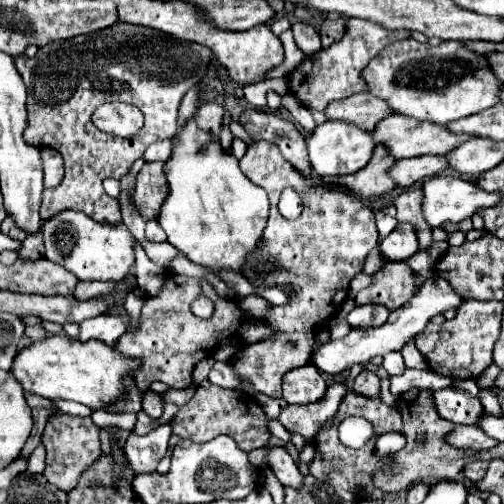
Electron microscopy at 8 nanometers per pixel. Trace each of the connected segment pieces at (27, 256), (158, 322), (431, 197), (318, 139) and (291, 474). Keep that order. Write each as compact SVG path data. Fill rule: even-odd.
M39 230L37 234L29 234L23 240L23 250L19 250L19 258L23 260L39 260L43 258L45 248L43 248L43 232Z
M173 274L169 282L169 298L167 298L167 284L163 286L159 300L147 298L141 310L141 328L137 332L129 330L127 334L123 334L123 338L119 338L115 348L143 362L141 370L137 372L137 382L141 392L145 392L149 384L155 380L165 382L171 388L187 388L193 384L191 380L193 366L209 356L221 338L232 338L237 334L235 329L243 323L234 314L233 309L238 308L235 301L221 298L209 282L183 282L183 276ZM201 294L209 296L215 302L215 314L209 320L197 318L189 308L189 304Z
M433 176L433 178L429 178L423 184L423 194L425 194L423 214L431 226L443 226L447 222L459 224L465 218L473 218L479 210L499 206L499 202L503 200L501 192L485 192L483 188L475 186L473 182L467 182L467 180L457 178L457 176Z
M329 120L329 122L317 126L317 130L311 134L311 138L307 142L309 162L315 170L315 174L319 174L319 176L343 176L343 174L353 174L353 172L361 170L371 160L375 146L377 146L377 142L373 140L373 136L367 130L363 130L351 122L345 122L345 120Z
M271 448L269 456L267 456L267 464L283 486L295 488L295 490L299 490L303 486L303 476L301 476L297 464L293 462L293 458L285 452L285 448Z

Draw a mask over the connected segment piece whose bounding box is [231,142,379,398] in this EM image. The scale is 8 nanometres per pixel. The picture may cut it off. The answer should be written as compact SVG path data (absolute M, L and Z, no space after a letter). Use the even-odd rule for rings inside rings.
M271 142L251 144L243 156L241 170L253 184L261 186L269 194L271 214L259 246L251 252L239 272L253 286L261 284L265 288L281 288L289 296L289 302L285 306L271 306L265 316L273 336L241 346L233 354L231 366L241 382L249 386L253 396L265 394L269 398L281 398L283 374L291 368L309 364L315 344L315 330L341 308L349 282L363 270L367 254L379 240L379 232L373 212L355 194L335 186L325 186L317 178L313 180L311 176L303 176L279 154L279 148ZM287 186L297 190L305 202L303 216L297 220L287 220L277 210L281 190Z

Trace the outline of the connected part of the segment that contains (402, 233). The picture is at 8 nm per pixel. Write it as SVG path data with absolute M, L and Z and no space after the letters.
M399 222L397 228L381 244L383 256L391 262L407 260L417 250L419 250L419 240L417 240L413 224L409 224L409 222Z

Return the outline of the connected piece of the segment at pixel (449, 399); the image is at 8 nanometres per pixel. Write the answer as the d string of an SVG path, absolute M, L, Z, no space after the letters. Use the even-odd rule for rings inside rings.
M445 388L445 390L435 390L435 406L443 418L455 424L465 424L473 426L479 422L479 418L485 414L483 404L479 398L467 394L461 388Z

